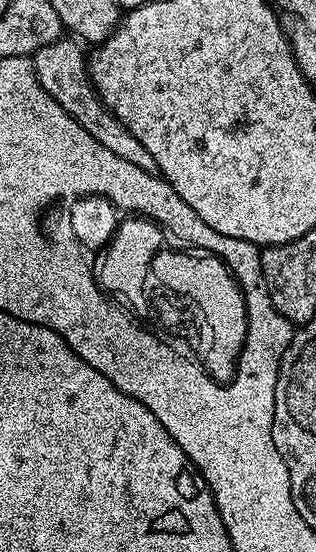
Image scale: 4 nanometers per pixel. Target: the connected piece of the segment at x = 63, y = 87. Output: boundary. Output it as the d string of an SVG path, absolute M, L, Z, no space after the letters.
M59 39L34 52L32 54L34 74L40 87L44 87L44 91L48 91L48 95L52 95L52 99L56 99L60 107L64 107L66 114L76 119L76 123L80 123L80 127L84 127L84 131L88 131L88 135L96 139L96 143L108 147L113 156L116 155L120 160L125 159L128 164L133 163L134 166L140 167L140 171L158 173L156 159L148 155L148 151L144 151L140 139L136 139L136 135L132 135L132 131L128 131L128 127L124 127L124 123L120 123L118 116L111 113L100 99L90 78L87 54L85 52L82 54L81 47L83 48L77 40Z

